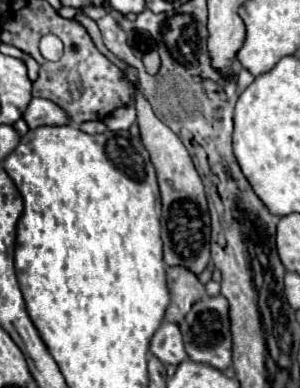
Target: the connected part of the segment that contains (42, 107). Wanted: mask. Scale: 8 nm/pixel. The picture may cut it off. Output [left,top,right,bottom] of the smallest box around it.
[23,99,69,129]

